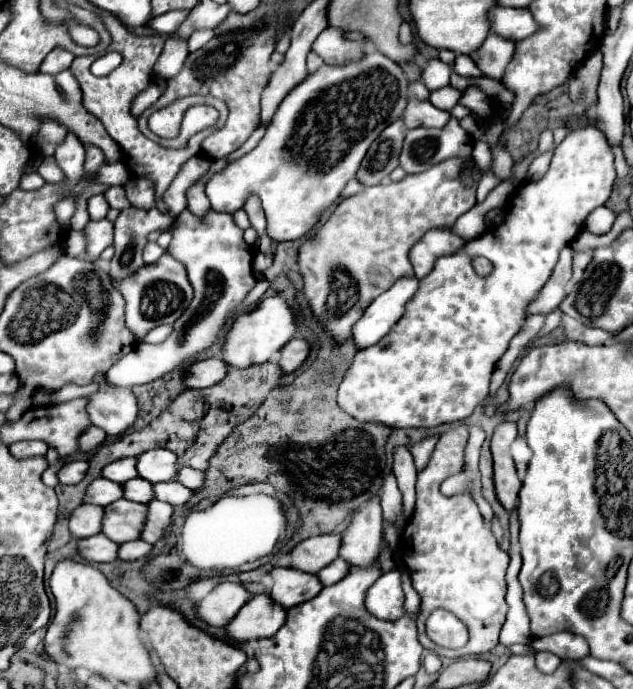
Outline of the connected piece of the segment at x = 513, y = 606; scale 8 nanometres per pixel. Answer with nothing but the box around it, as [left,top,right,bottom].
[501,554,531,646]

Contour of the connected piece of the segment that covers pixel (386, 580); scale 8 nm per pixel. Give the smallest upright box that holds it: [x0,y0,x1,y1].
[367,570,403,620]

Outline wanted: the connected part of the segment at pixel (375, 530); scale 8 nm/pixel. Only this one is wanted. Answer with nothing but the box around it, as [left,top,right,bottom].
[339,498,383,568]

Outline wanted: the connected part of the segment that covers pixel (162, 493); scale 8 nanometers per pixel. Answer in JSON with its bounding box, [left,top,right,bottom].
[153,482,193,506]

